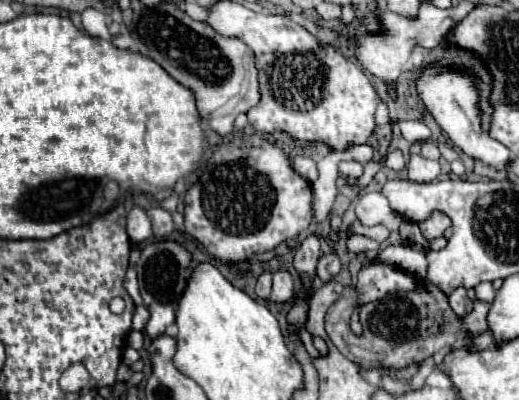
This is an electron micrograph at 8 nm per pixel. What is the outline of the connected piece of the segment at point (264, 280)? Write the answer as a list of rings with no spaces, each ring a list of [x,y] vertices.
[[[262,275],[258,277],[258,283],[256,283],[256,295],[260,299],[268,299],[270,297],[270,275]]]

